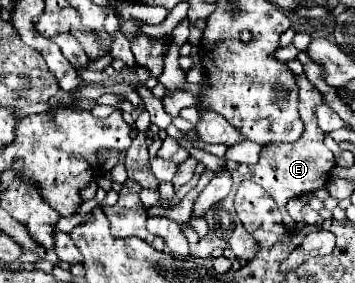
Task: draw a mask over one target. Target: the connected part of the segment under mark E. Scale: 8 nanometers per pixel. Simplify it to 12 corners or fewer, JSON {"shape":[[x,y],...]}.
{"shape":[[297,76],[303,136],[267,144],[251,166],[231,172],[235,186],[257,182],[277,200],[325,186],[335,166],[315,108],[323,96]]}

